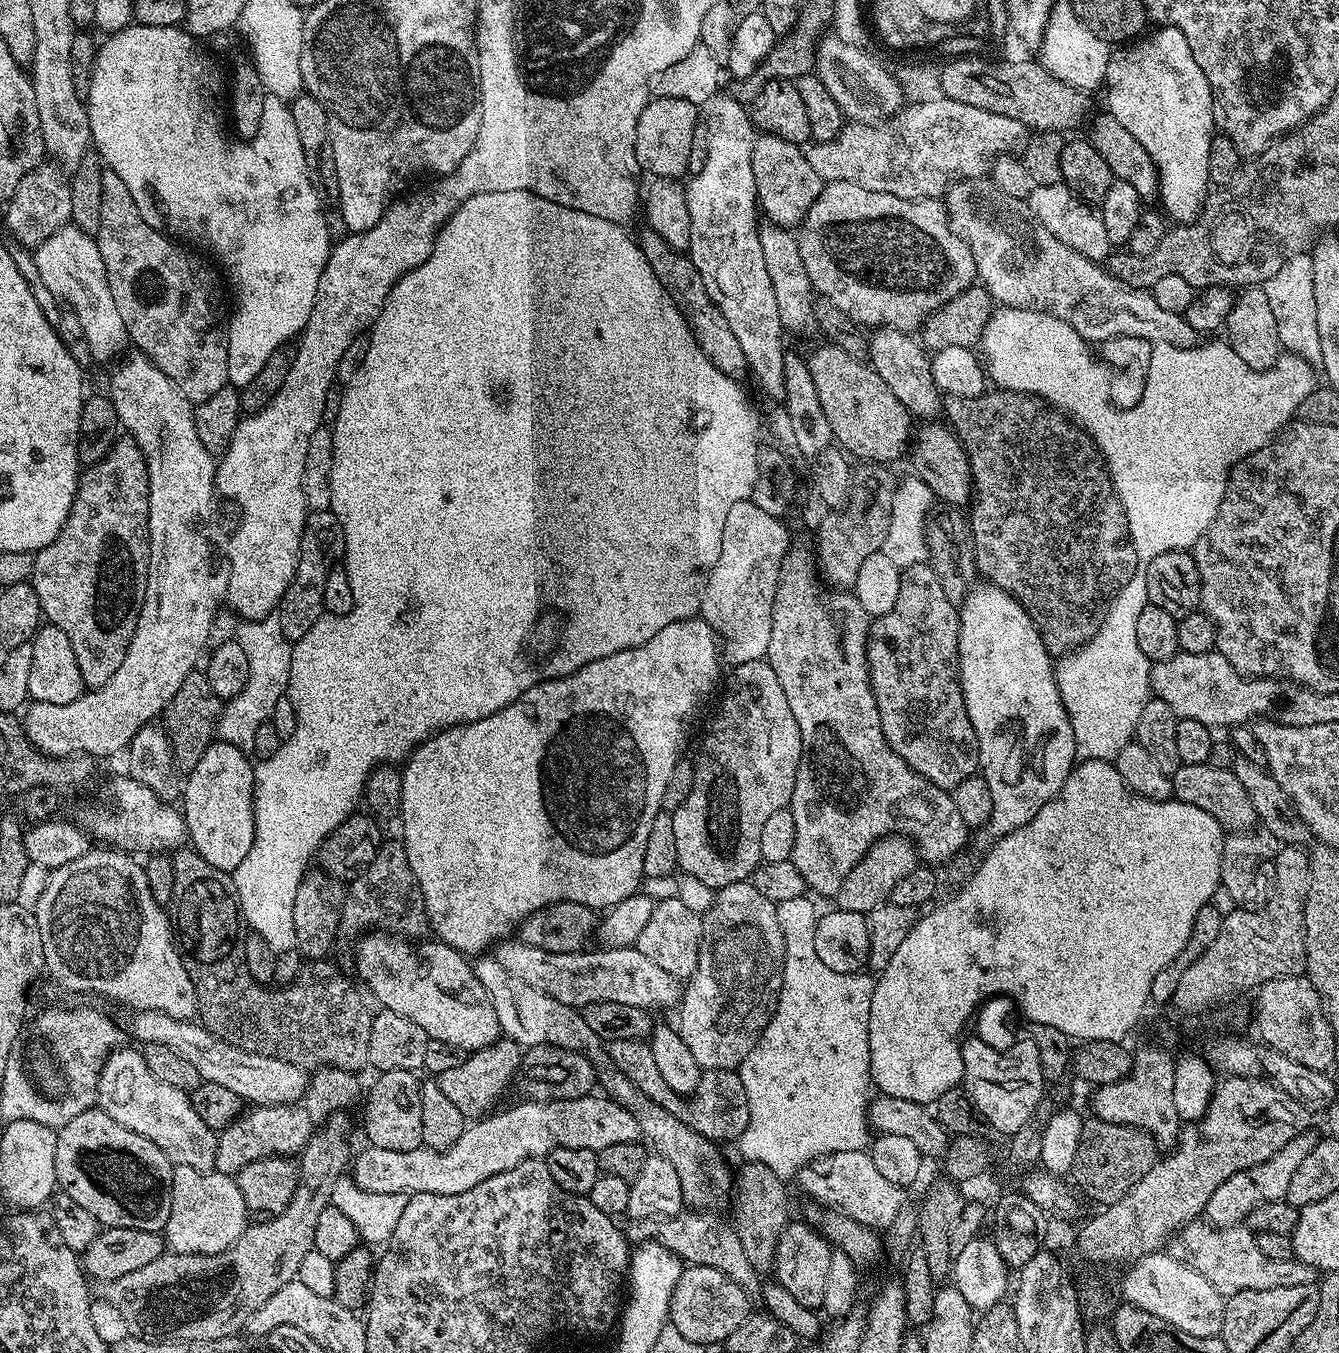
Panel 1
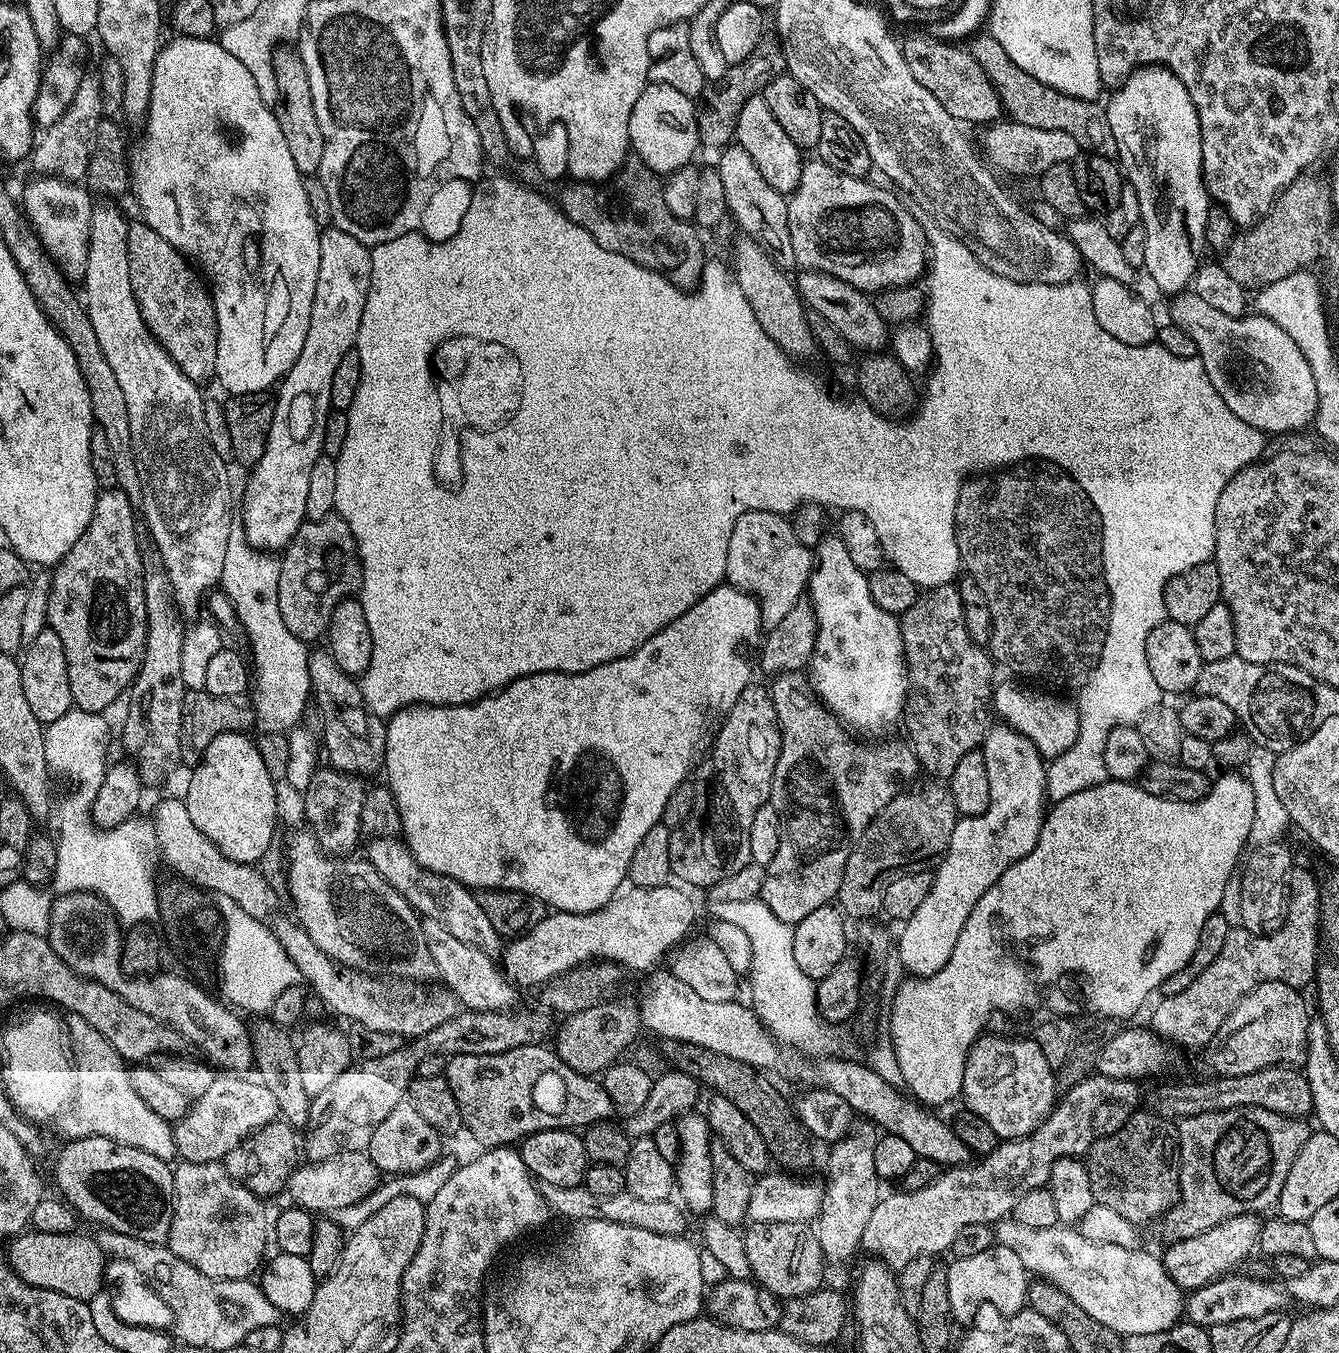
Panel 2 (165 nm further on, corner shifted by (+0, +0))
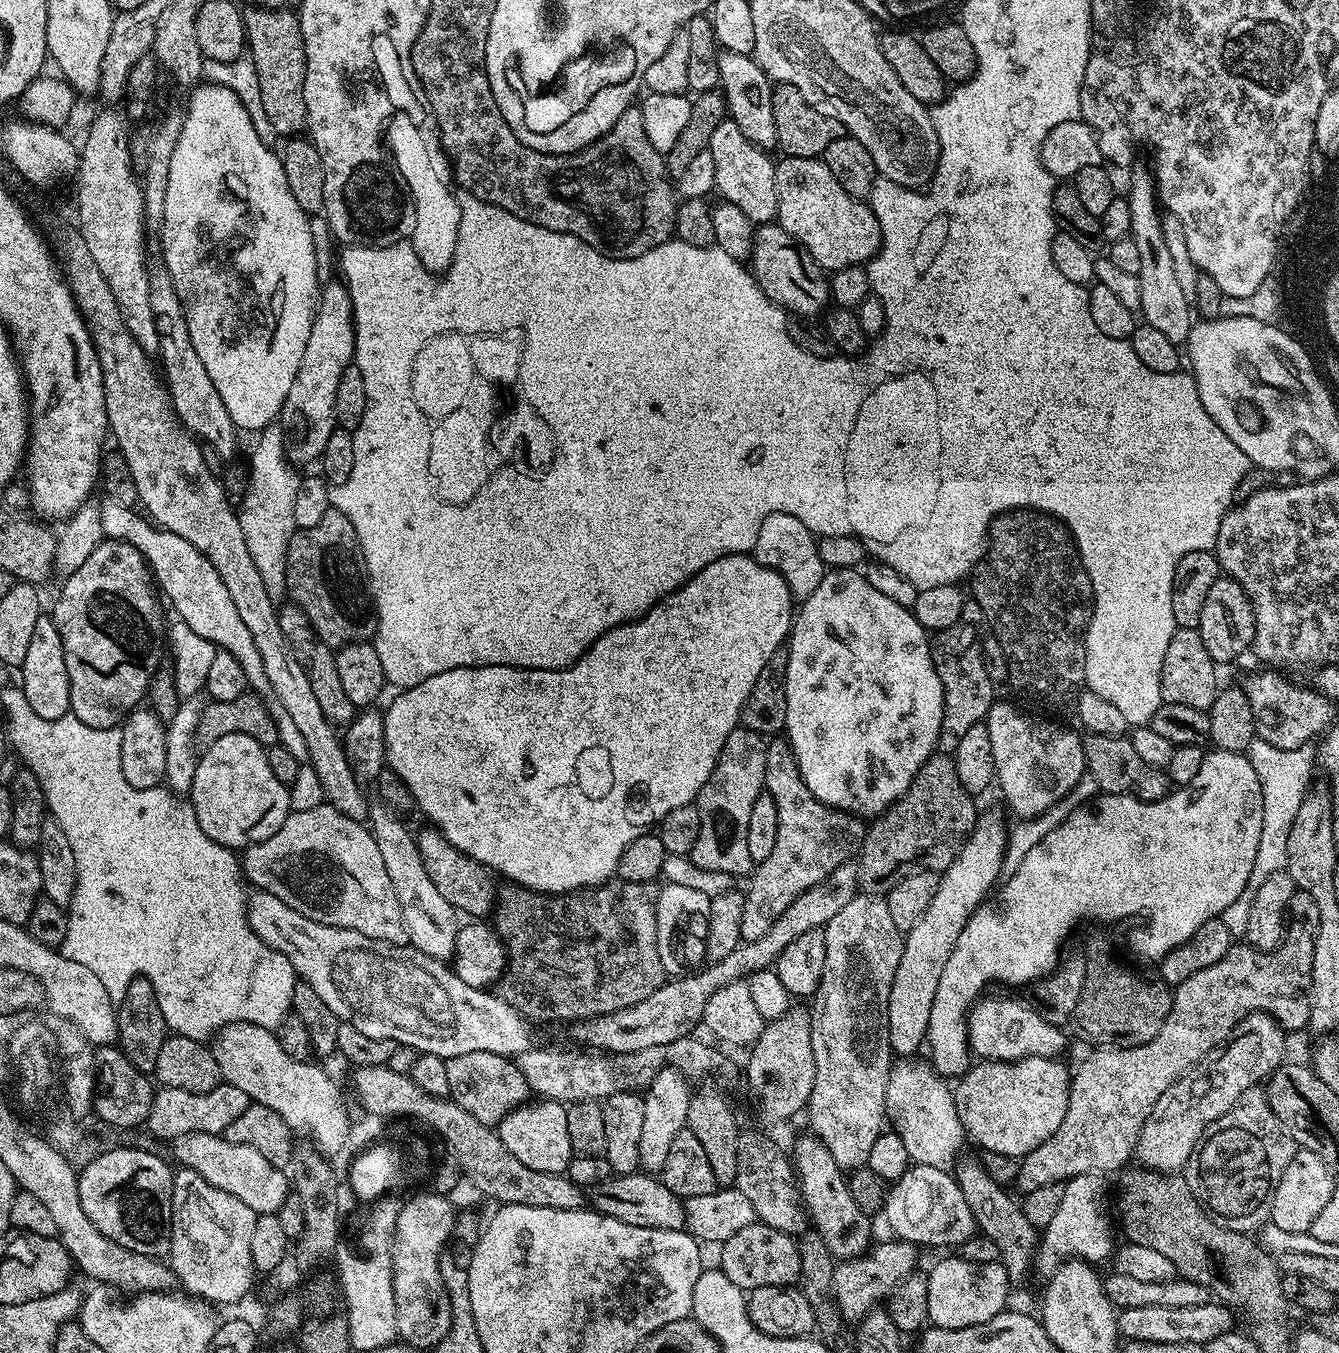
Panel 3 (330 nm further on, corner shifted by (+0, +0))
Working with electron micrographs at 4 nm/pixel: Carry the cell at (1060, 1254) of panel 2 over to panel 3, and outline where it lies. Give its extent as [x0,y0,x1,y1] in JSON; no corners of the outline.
[883,1164,978,1249]

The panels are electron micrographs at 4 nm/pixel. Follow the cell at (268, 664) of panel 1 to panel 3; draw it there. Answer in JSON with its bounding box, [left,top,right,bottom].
[238,422,302,598]

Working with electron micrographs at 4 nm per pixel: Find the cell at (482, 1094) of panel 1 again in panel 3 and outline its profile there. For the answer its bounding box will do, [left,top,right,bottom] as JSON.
[446,1052,530,1126]

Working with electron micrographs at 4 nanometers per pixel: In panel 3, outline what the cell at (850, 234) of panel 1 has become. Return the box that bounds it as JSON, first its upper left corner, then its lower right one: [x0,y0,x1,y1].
[775,155,882,273]

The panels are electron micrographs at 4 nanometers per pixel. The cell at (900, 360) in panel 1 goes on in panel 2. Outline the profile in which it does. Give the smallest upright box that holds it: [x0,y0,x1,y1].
[794,271,890,354]

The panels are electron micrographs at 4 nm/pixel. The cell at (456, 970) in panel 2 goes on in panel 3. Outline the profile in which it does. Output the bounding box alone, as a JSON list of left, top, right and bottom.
[367,802,462,961]

